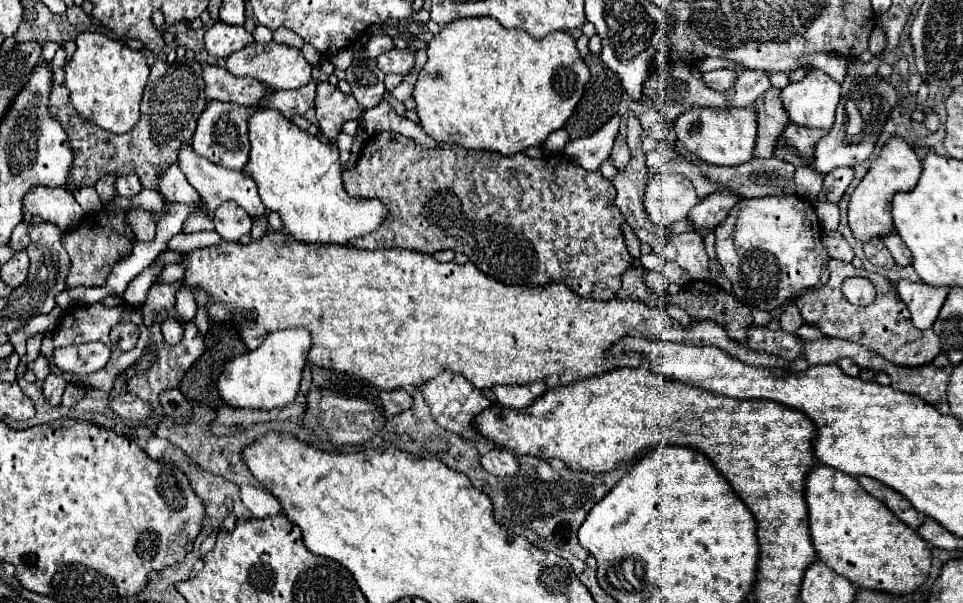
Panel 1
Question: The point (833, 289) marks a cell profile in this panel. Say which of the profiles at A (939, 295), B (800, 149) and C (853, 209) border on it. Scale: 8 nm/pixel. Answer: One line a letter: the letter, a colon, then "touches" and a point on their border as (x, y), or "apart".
A: touches (908, 311)
B: apart
C: apart

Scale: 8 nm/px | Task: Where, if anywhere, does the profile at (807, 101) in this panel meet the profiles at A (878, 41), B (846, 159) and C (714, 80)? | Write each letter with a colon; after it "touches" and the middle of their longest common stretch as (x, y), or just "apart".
A: apart
B: touches (836, 107)
C: apart

